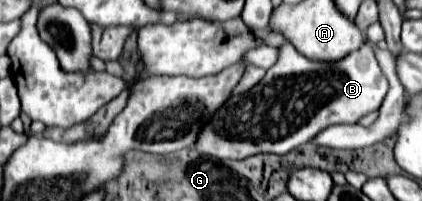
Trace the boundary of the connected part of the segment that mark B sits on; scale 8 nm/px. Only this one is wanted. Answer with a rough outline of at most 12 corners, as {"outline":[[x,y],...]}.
{"outline":[[291,43],[205,125],[215,159],[285,155],[377,111],[371,45],[317,63]]}

